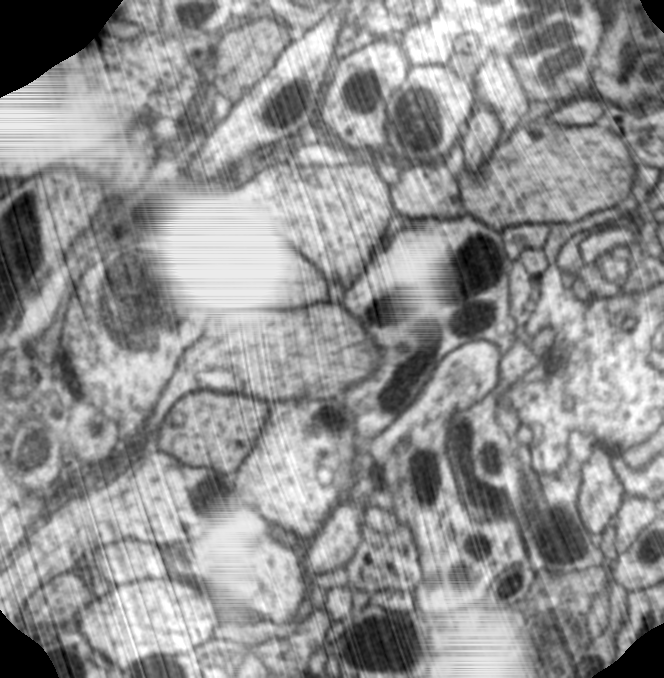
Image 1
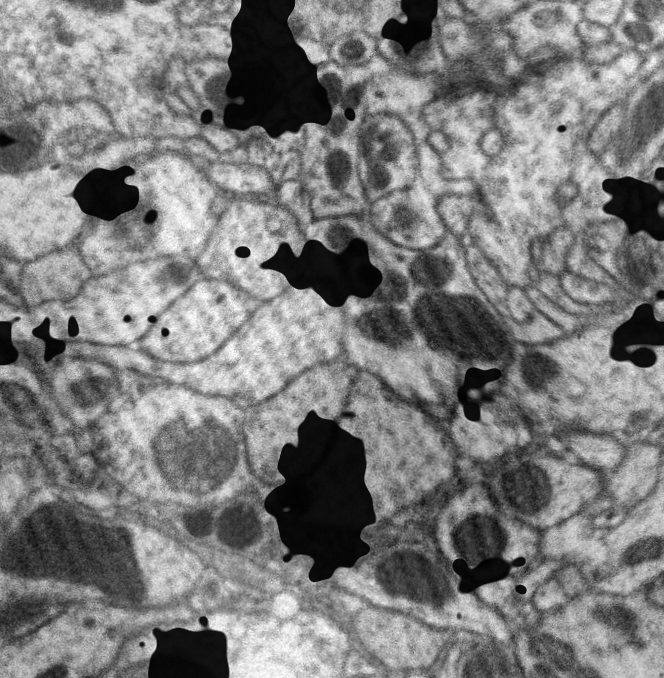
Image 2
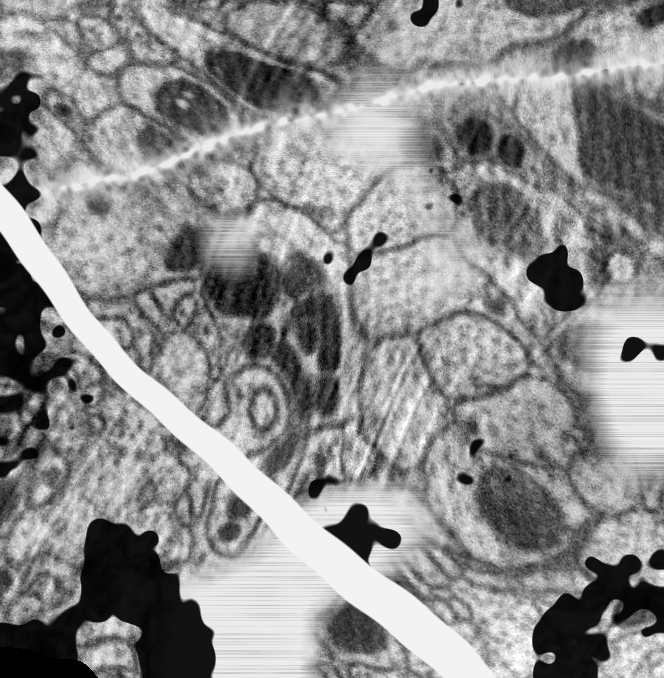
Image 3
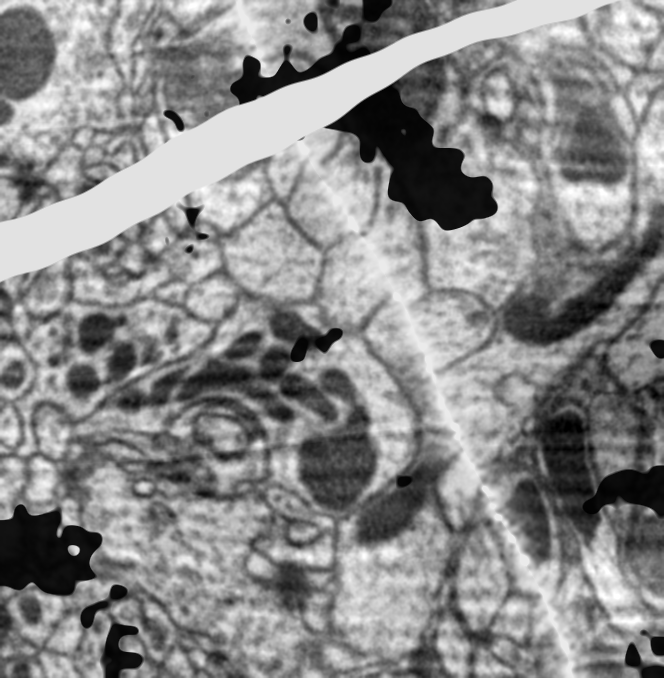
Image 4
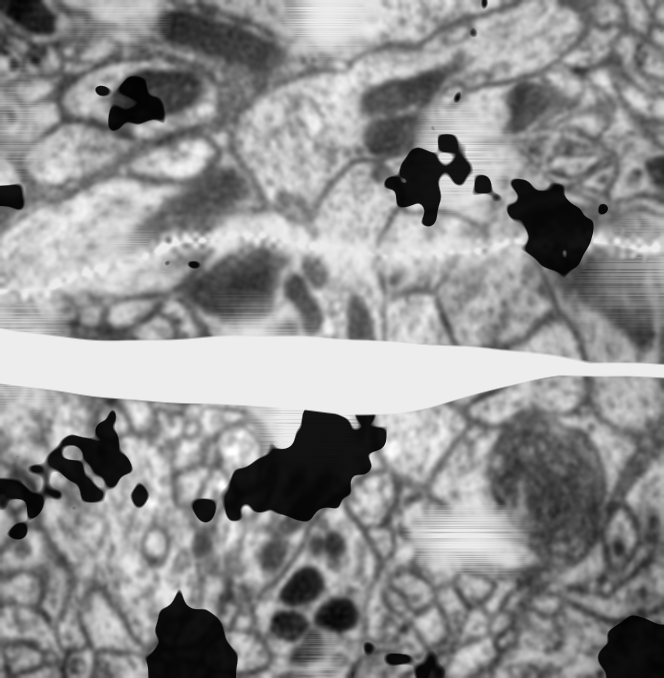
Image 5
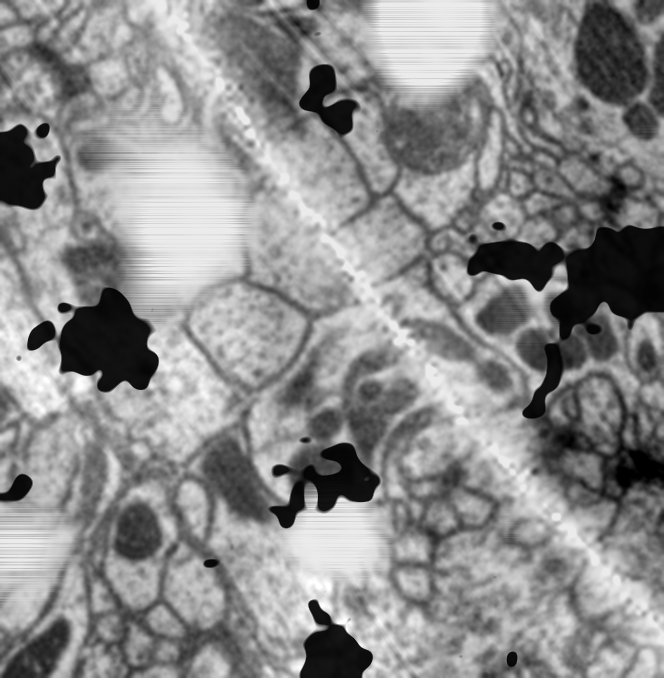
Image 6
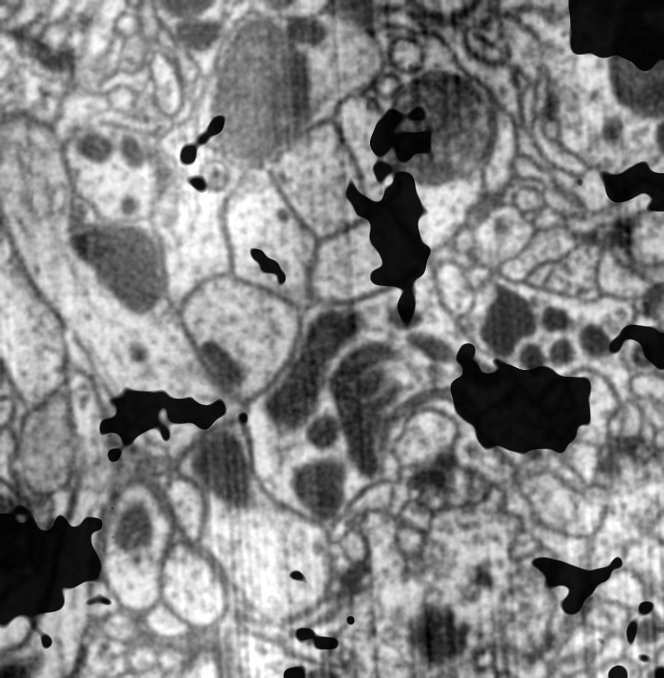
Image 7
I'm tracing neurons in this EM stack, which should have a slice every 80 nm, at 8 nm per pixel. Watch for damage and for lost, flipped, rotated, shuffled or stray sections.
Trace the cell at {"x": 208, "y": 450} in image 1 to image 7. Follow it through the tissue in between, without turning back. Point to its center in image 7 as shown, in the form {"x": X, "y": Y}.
{"x": 318, "y": 175}

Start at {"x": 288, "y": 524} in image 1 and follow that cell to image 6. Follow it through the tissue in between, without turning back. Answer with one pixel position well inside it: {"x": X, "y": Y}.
{"x": 383, "y": 242}

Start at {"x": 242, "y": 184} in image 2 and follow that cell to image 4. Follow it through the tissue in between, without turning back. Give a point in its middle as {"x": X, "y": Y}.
{"x": 151, "y": 132}

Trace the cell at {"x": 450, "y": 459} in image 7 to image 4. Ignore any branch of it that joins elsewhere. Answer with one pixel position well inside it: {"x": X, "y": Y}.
{"x": 218, "y": 434}

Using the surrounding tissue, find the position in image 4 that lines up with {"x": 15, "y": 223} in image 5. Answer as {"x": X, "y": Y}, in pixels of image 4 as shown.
{"x": 422, "y": 631}

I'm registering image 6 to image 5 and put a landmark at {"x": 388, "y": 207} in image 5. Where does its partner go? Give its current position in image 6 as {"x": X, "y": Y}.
{"x": 246, "y": 289}

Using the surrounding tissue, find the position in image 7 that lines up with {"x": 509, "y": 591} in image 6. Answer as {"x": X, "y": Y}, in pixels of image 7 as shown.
{"x": 495, "y": 564}

